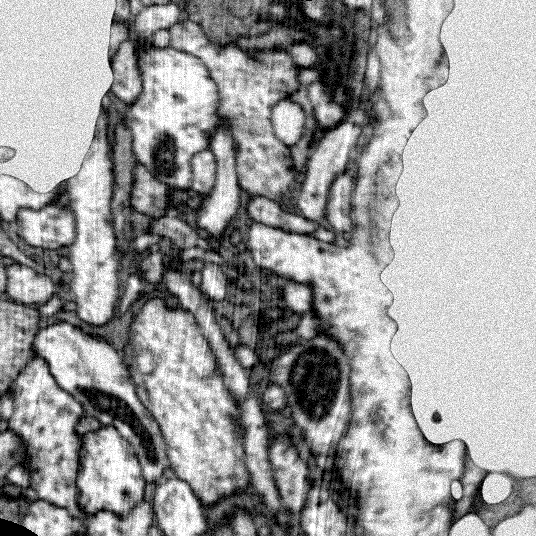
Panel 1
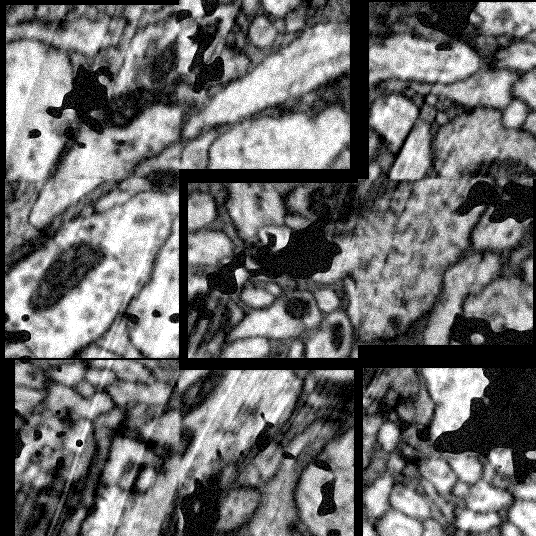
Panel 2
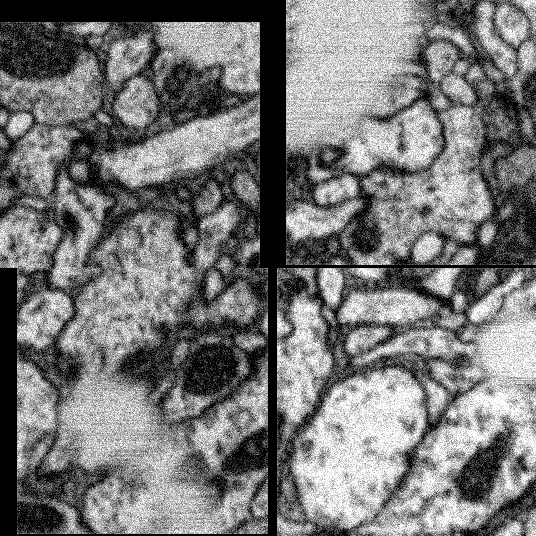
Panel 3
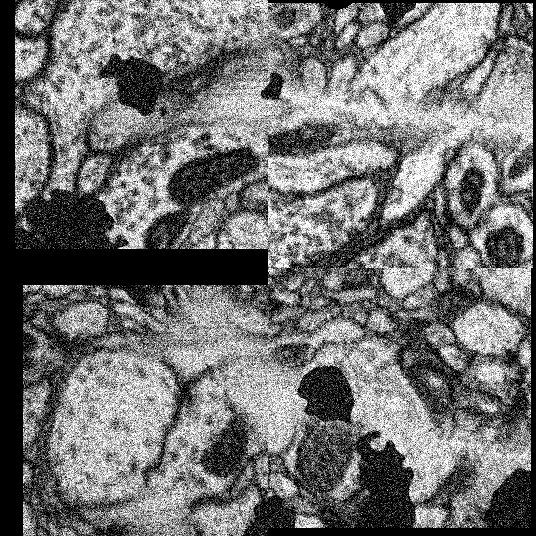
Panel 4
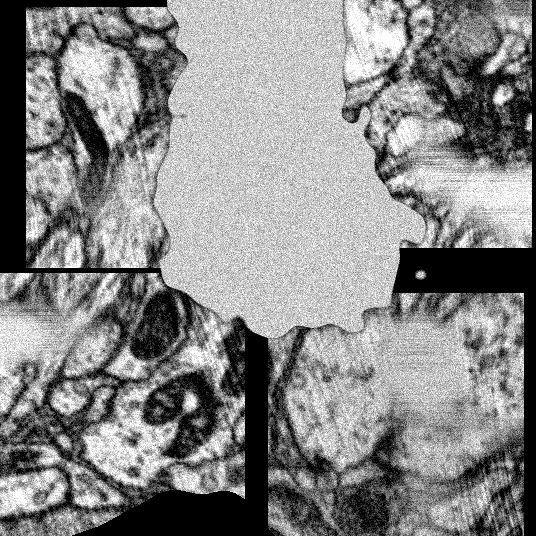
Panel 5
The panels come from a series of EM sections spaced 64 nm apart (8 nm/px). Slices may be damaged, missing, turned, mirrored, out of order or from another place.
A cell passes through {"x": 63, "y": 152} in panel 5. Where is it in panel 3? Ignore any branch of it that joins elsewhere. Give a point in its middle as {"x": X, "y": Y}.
{"x": 9, "y": 251}

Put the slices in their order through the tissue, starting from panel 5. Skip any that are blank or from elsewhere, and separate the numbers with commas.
5, 1, 3, 2, 4

